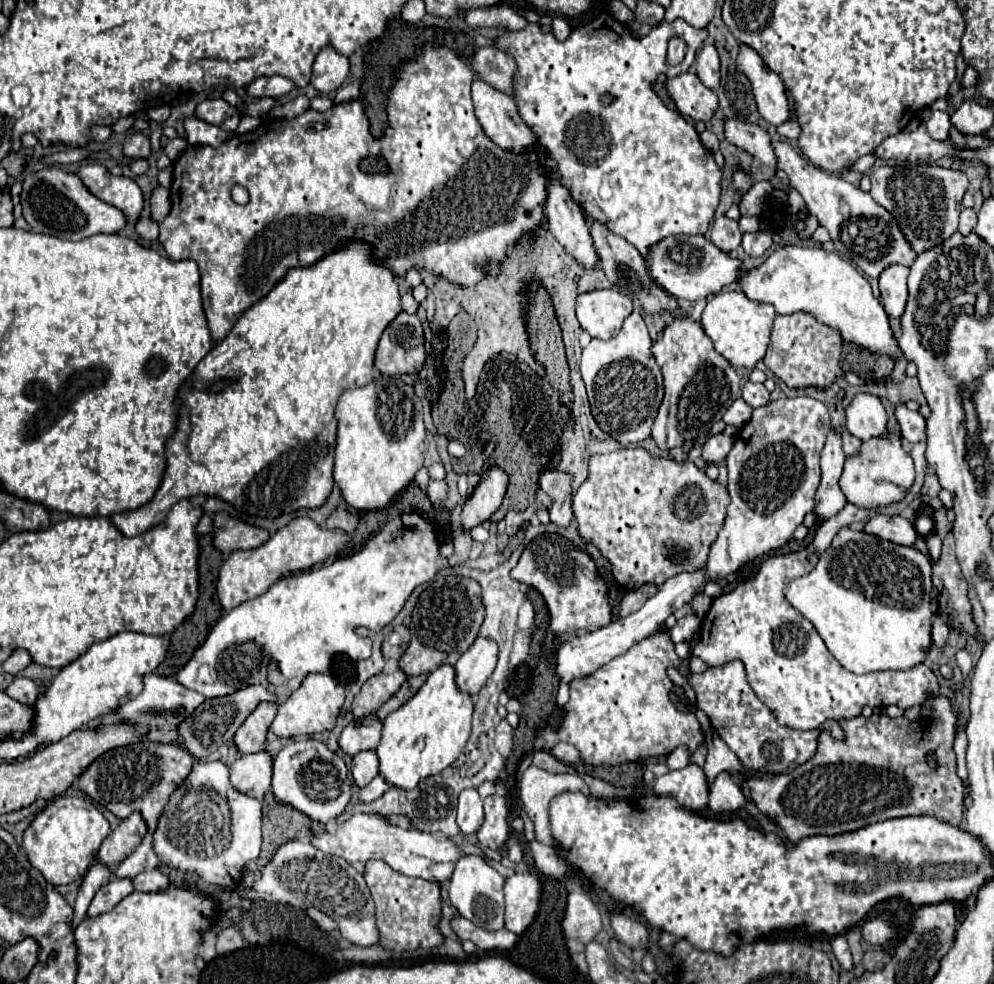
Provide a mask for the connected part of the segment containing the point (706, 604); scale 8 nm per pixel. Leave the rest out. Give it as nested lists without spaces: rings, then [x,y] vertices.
[[[700,592],[700,594],[694,596],[694,600],[692,600],[690,604],[692,604],[696,616],[698,616],[698,618],[704,618],[704,614],[708,612],[708,608],[712,606],[712,598],[708,598],[704,592]]]

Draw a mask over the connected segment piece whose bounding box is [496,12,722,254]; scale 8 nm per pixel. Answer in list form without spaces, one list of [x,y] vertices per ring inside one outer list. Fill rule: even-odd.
[[[602,12],[592,22],[572,30],[566,42],[558,42],[550,32],[542,34],[538,24],[528,24],[520,32],[506,32],[496,42],[496,48],[514,56],[518,64],[518,74],[514,78],[516,106],[522,120],[538,136],[538,142],[556,160],[562,184],[584,208],[588,218],[608,224],[614,234],[636,246],[640,254],[646,254],[648,246],[666,236],[706,234],[718,206],[722,170],[712,152],[702,146],[696,128],[676,110],[666,108],[650,88],[662,72],[668,76],[686,72],[706,36],[706,30],[696,30],[678,18],[670,24],[660,24],[648,36],[636,40],[624,24],[614,20],[608,12]],[[672,36],[684,38],[688,44],[688,54],[678,66],[666,64],[666,44]]]

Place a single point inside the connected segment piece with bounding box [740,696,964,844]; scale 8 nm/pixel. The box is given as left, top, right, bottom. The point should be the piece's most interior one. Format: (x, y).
(877, 772)

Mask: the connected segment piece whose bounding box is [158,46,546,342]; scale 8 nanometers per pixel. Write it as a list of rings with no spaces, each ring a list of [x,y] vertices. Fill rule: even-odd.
[[[426,46],[420,50],[418,58],[414,62],[406,62],[400,66],[400,72],[396,72],[396,82],[392,86],[392,90],[388,92],[386,103],[388,127],[382,140],[376,140],[370,134],[370,123],[368,117],[364,113],[364,106],[360,100],[352,100],[348,104],[336,104],[326,112],[316,112],[316,110],[306,110],[302,116],[290,120],[290,122],[264,122],[260,124],[254,132],[248,134],[240,134],[240,136],[232,136],[230,140],[226,140],[220,148],[212,148],[212,146],[192,146],[190,152],[184,150],[184,154],[174,162],[174,172],[172,172],[172,188],[170,188],[170,200],[172,200],[172,210],[166,216],[166,220],[160,224],[160,244],[164,246],[168,258],[172,260],[184,260],[184,258],[192,258],[198,268],[200,268],[200,276],[202,276],[202,300],[204,300],[204,312],[208,318],[208,326],[212,332],[214,342],[222,342],[226,338],[226,334],[232,330],[232,326],[236,324],[236,320],[260,298],[264,298],[274,284],[278,284],[286,270],[296,268],[296,266],[310,266],[314,264],[318,258],[322,258],[324,254],[332,252],[334,248],[338,248],[344,240],[348,238],[360,238],[370,242],[376,248],[376,254],[384,260],[384,264],[388,268],[392,268],[396,274],[404,276],[410,268],[426,268],[434,274],[446,276],[450,282],[462,284],[462,286],[472,286],[476,284],[484,272],[478,270],[478,264],[484,264],[488,258],[492,260],[504,260],[506,258],[506,250],[512,242],[516,242],[526,230],[534,230],[538,226],[542,226],[546,222],[544,218],[544,200],[546,200],[546,182],[542,178],[542,170],[538,166],[538,156],[536,154],[512,154],[512,152],[504,152],[502,148],[498,148],[494,142],[490,142],[490,138],[484,134],[484,130],[480,128],[480,122],[476,122],[474,118],[474,106],[471,97],[471,85],[473,80],[473,71],[463,58],[452,54],[446,46],[440,48],[432,48]],[[308,122],[324,122],[326,128],[318,130],[318,132],[310,132],[306,130]],[[384,150],[384,158],[390,166],[388,174],[370,174],[366,172],[362,166],[366,162],[366,158],[370,156],[378,156]],[[234,184],[242,184],[248,194],[250,194],[250,202],[240,206],[232,200],[230,190]]]

